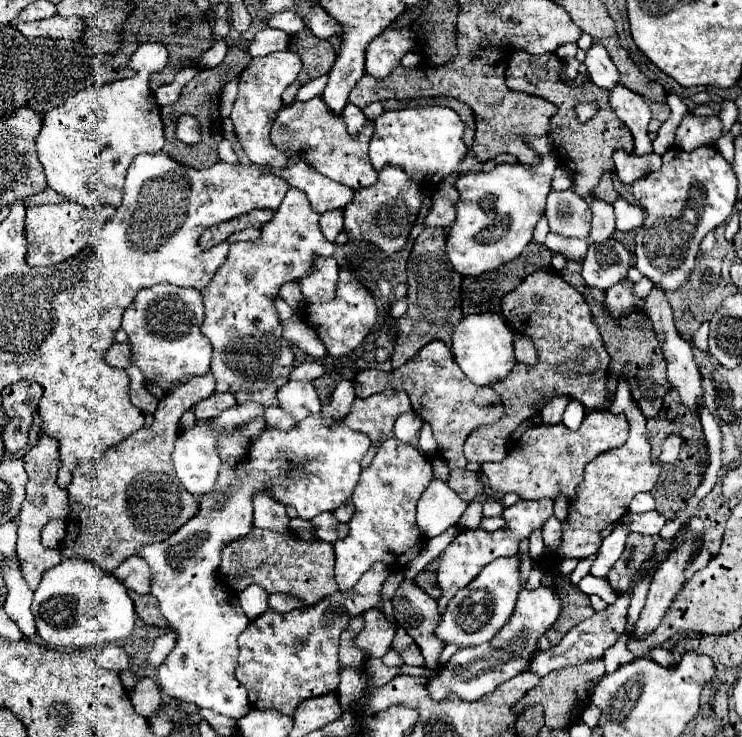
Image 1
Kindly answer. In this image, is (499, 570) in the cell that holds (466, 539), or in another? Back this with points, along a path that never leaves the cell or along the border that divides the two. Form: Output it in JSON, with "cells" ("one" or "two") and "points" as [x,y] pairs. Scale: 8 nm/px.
{"cells":"two","points":[[441,614],[445,612],[449,600],[454,598],[461,588],[465,588],[469,582],[472,582],[485,566],[499,558],[512,558],[518,555]]}

